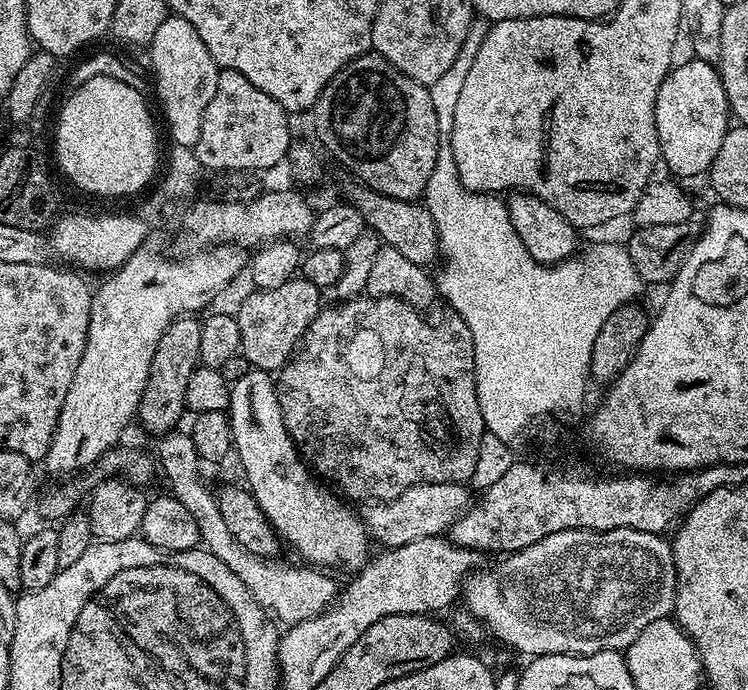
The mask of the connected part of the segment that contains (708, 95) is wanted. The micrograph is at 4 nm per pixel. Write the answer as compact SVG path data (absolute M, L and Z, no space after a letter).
M688 58L685 64L677 63L658 90L654 122L663 167L668 167L673 172L669 173L676 178L703 177L714 158L718 158L722 138L726 138L730 127L728 99L717 65L695 58Z

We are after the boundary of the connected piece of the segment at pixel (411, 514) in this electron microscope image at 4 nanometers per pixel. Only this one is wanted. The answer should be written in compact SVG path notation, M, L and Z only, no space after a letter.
M467 483L458 484L415 484L410 486L398 498L387 502L372 502L362 512L364 527L368 535L385 549L406 546L418 538L444 536L451 529L452 523L470 507Z

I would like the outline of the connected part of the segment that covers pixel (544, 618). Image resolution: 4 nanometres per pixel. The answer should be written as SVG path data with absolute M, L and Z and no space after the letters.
M619 528L618 530L558 530L558 534L546 534L542 542L534 542L534 546L526 546L517 552L509 552L503 557L501 564L493 568L477 567L465 579L462 585L463 607L474 618L478 618L489 633L492 632L504 644L509 644L516 652L525 652L525 657L545 656L546 654L574 654L575 656L589 656L602 650L620 652L626 650L650 626L650 622L671 617L676 606L676 567L672 545L663 535L655 532L643 532L633 528Z

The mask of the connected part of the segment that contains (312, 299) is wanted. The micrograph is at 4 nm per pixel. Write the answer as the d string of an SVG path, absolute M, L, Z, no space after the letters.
M303 278L287 280L282 286L252 290L234 315L238 322L240 352L253 369L276 374L292 359L310 322L320 313L320 296L321 288Z

